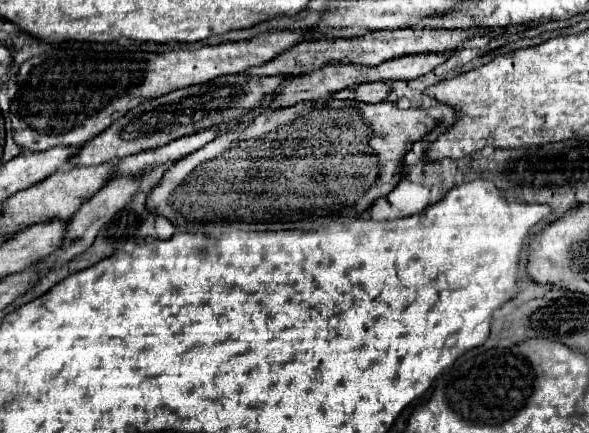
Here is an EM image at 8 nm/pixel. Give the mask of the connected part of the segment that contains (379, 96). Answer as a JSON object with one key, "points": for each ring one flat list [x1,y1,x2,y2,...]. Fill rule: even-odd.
{"points":[[366,82,366,84,356,84,352,88,336,92,332,98,348,98,348,100,362,100,362,102,374,104,374,102,384,102,390,92,392,90,388,82]]}

